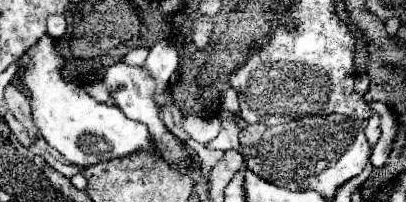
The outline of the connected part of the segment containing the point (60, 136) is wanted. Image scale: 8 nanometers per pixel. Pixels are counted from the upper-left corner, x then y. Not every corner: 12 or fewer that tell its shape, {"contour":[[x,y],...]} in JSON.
{"contour":[[47,34],[19,64],[49,146],[87,168],[157,156],[145,124],[61,78]]}

